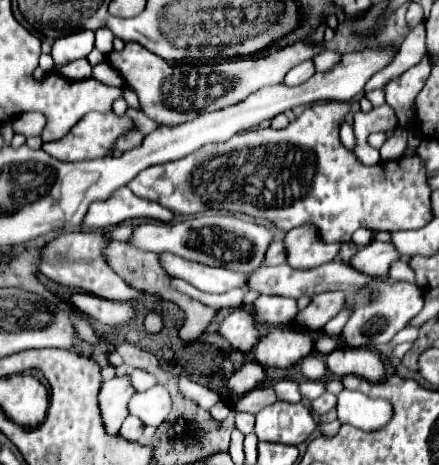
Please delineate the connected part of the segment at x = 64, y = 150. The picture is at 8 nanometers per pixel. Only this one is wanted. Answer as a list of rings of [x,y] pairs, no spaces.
[[[87,113],[81,117],[71,131],[51,143],[43,143],[45,153],[59,161],[81,161],[105,157],[113,141],[133,129],[127,117],[107,113]]]

